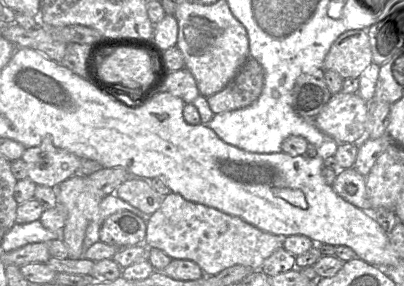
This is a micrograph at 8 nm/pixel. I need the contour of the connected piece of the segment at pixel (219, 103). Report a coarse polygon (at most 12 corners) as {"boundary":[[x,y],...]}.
{"boundary":[[250,57],[229,84],[207,97],[214,114],[259,98],[263,67]]}

